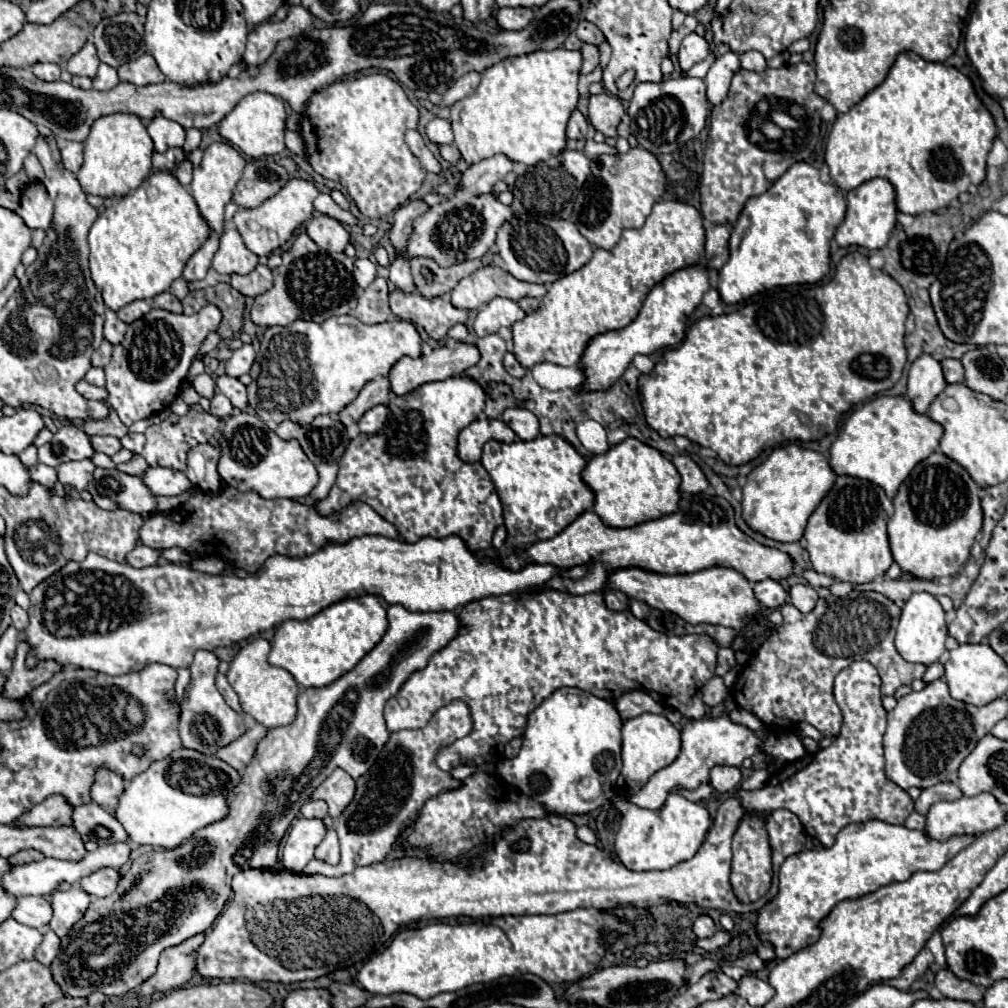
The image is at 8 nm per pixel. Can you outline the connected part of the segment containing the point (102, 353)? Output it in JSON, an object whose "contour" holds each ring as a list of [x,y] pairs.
{"contour":[[[103,340],[101,346],[99,346],[99,348],[95,350],[95,354],[93,354],[93,366],[105,368],[105,366],[109,364],[109,360],[111,360],[111,352],[113,352],[113,344],[107,342],[107,340]]]}

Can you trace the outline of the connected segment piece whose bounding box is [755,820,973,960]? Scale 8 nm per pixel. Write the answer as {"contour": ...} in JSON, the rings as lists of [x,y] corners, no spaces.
{"contour":[[[879,820],[845,826],[831,848],[801,850],[781,864],[779,890],[773,900],[757,912],[755,932],[761,942],[769,942],[775,948],[777,960],[785,960],[821,938],[821,922],[837,902],[865,896],[893,882],[903,882],[911,878],[913,872],[939,870],[969,842],[973,842],[973,836],[931,842],[919,830]]]}

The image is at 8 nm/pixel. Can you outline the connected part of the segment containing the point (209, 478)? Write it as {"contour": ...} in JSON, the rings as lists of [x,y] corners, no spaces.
{"contour":[[[199,444],[191,450],[189,460],[187,460],[187,476],[197,486],[201,492],[211,492],[217,494],[223,488],[221,476],[217,472],[217,464],[221,458],[221,448],[215,444]]]}

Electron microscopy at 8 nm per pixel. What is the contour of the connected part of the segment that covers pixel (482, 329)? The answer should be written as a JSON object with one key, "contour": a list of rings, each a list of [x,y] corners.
{"contour":[[[493,298],[489,304],[485,304],[477,318],[475,318],[475,334],[477,336],[487,336],[493,332],[499,332],[499,328],[509,328],[515,322],[523,320],[525,312],[519,308],[517,302],[509,298]]]}

